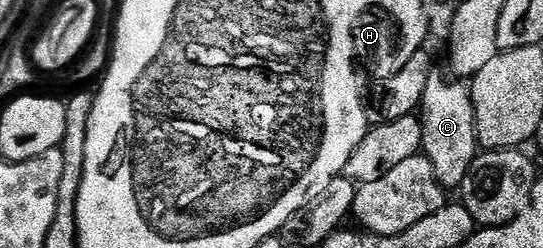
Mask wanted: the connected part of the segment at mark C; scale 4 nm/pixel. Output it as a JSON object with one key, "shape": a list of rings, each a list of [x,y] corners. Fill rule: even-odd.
{"shape":[[[448,73],[445,74],[432,74],[421,97],[421,149],[424,157],[429,159],[431,168],[435,168],[435,176],[441,186],[446,190],[455,190],[461,186],[463,176],[467,176],[471,164],[476,160],[479,147],[470,87],[464,81],[454,80]]]}

